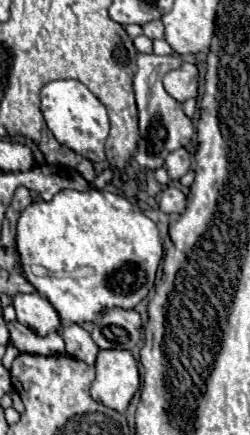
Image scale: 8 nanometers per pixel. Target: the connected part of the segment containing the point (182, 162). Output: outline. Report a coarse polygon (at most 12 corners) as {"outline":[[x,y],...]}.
{"outline":[[176,149],[166,157],[172,181],[178,181],[190,169],[186,149]]}

